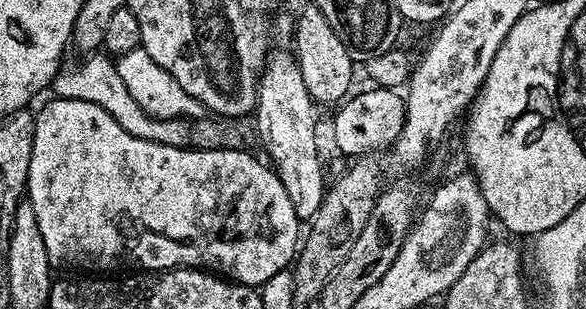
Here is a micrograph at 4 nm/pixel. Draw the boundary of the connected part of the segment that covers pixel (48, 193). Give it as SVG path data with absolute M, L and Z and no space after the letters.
M57 97L52 99L41 110L35 113L35 139L31 147L31 167L27 175L27 200L35 207L35 219L39 219L39 232L43 234L43 243L47 243L49 264L78 265L85 271L105 271L108 265L116 261L138 261L140 268L145 271L164 271L184 267L187 269L204 269L214 275L220 275L238 285L260 287L271 275L279 275L279 271L289 269L295 260L299 248L299 222L296 217L269 217L269 205L282 204L283 193L280 188L269 189L269 180L275 177L274 170L264 160L256 161L249 153L244 153L238 147L223 149L180 149L167 147L163 143L155 143L147 139L139 139L131 135L131 131L123 131L103 107L95 107L95 103L87 103L79 99Z

